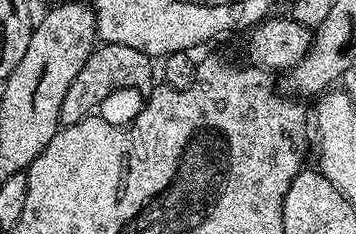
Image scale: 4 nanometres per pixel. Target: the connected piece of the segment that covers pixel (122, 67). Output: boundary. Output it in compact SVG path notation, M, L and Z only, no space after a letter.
M110 42L98 45L93 55L83 64L79 76L71 80L71 88L67 88L67 96L63 96L61 109L61 126L79 124L79 120L90 117L96 106L101 106L112 94L120 90L138 90L141 96L147 96L155 89L153 82L153 66L148 54L139 52L139 48L131 48L127 44L111 44Z

